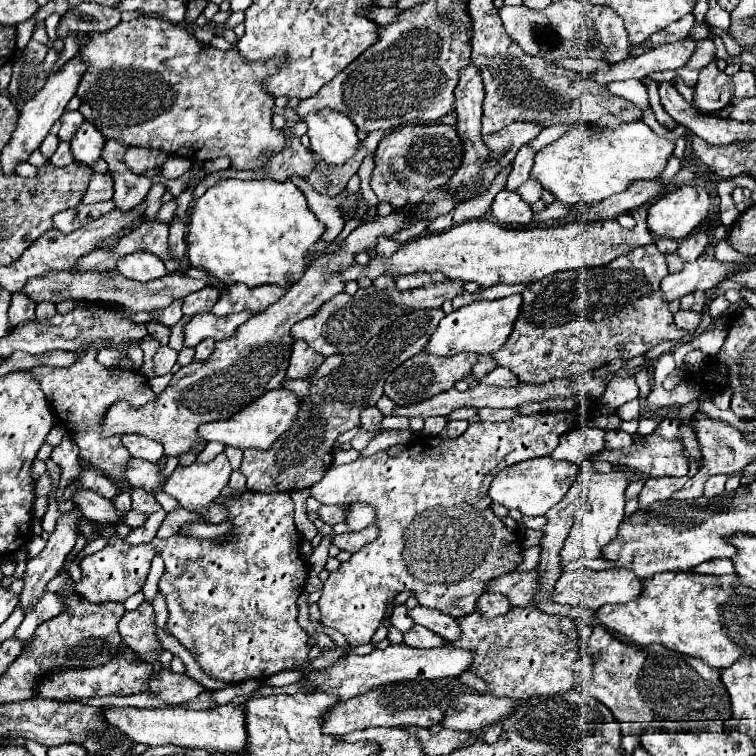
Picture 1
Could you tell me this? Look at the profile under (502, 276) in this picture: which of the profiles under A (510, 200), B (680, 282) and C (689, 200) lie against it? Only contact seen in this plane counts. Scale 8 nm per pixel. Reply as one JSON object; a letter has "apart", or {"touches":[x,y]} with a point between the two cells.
{"A":{"touches":[502,224]},"B":"apart","C":{"touches":[647,222]}}

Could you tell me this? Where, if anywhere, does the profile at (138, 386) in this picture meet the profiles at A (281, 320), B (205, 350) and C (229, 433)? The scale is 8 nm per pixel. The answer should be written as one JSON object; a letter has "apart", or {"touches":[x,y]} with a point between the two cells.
{"A":{"touches":[120,401]},"B":"apart","C":"apart"}

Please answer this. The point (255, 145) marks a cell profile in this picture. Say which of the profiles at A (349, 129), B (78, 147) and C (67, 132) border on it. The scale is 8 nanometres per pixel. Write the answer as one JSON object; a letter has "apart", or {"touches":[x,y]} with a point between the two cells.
{"A":"apart","B":{"touches":[96,128]},"C":{"touches":[81,115]}}

